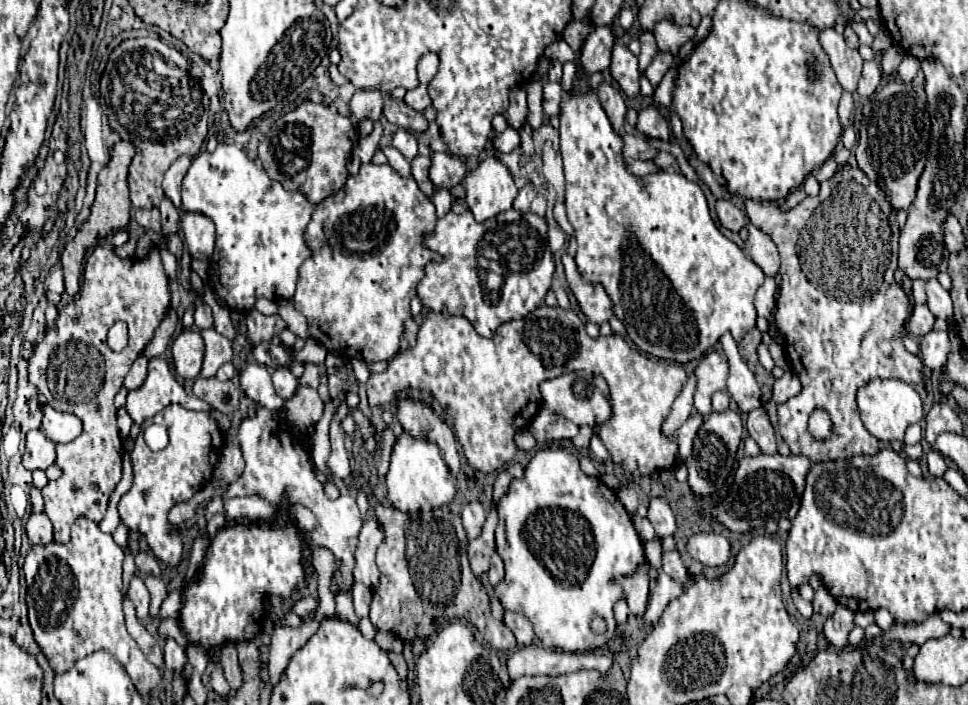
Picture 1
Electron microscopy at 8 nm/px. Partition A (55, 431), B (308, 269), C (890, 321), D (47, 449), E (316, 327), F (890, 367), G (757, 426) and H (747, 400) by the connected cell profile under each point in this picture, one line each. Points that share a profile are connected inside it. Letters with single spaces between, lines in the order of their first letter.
A
B E
C F
D
G
H

